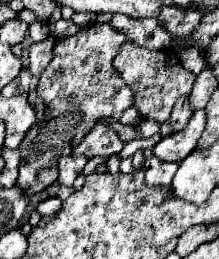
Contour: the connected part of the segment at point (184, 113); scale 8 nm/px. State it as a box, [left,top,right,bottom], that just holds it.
[161,98,193,136]

